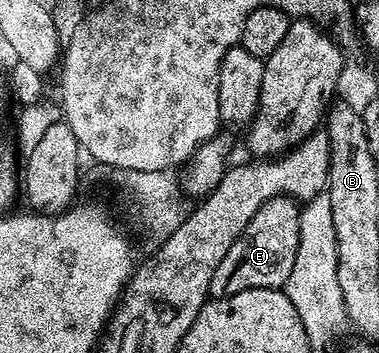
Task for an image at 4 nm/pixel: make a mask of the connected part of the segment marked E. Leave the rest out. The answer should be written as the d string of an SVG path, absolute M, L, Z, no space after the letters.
M276 195L266 201L262 209L250 217L246 229L236 238L234 245L230 245L218 269L214 269L214 277L210 277L209 296L221 299L246 289L283 288L298 252L301 208L297 200L289 199L287 195Z

